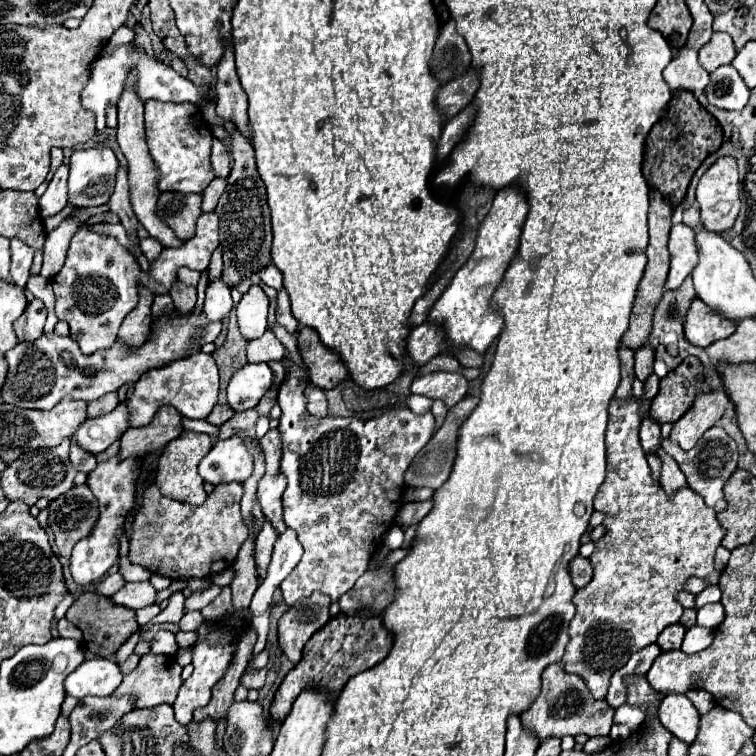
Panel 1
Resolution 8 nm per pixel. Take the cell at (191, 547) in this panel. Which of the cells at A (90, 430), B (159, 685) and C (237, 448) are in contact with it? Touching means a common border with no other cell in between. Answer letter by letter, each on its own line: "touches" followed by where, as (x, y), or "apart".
A: apart
B: apart
C: touches (228, 483)

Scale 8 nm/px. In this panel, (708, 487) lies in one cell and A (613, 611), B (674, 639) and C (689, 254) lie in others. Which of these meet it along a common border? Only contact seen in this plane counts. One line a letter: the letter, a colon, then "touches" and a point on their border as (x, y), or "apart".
A: touches (702, 499)
B: apart
C: apart

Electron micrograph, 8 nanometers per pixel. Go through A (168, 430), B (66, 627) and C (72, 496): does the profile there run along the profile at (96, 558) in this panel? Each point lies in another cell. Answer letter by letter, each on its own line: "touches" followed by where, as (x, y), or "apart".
A: touches (127, 457)
B: apart
C: touches (96, 520)

